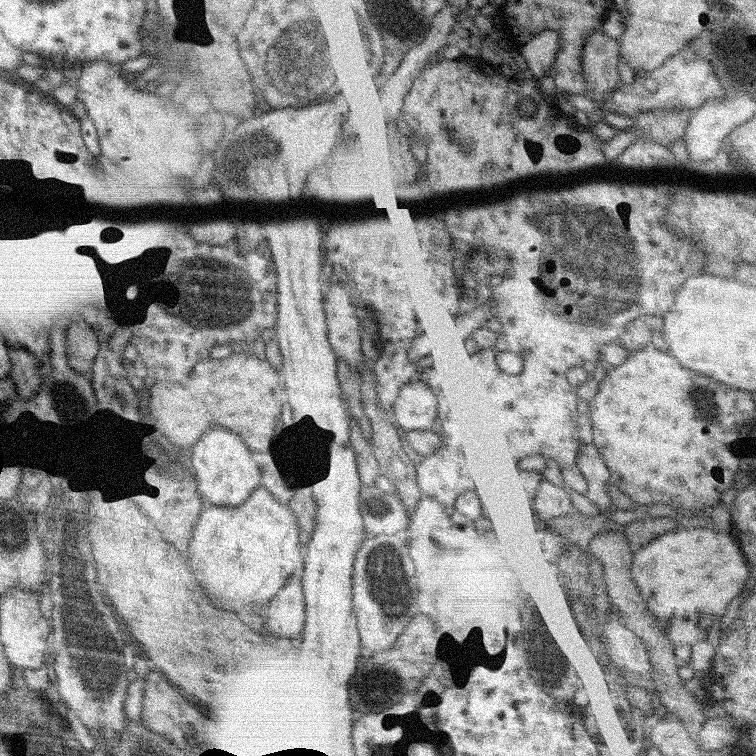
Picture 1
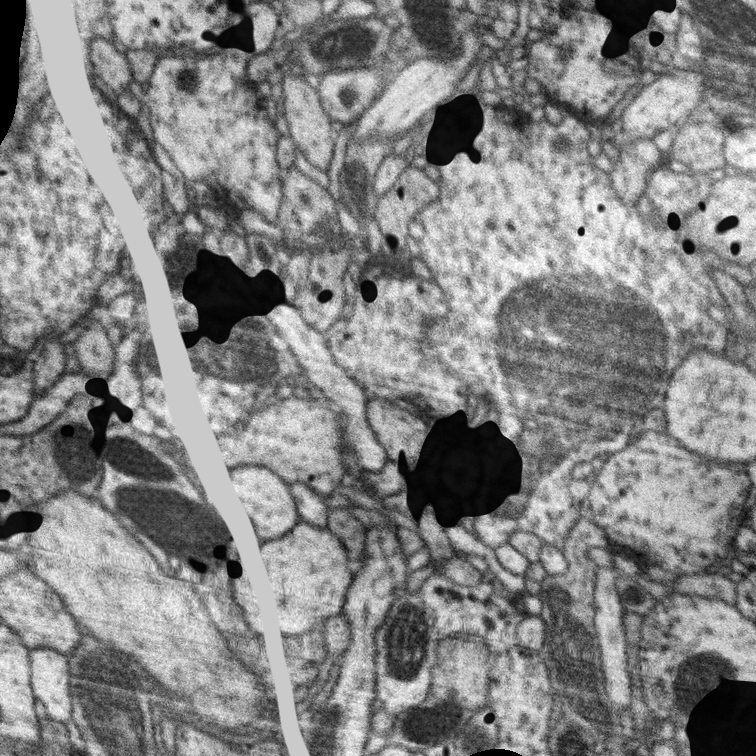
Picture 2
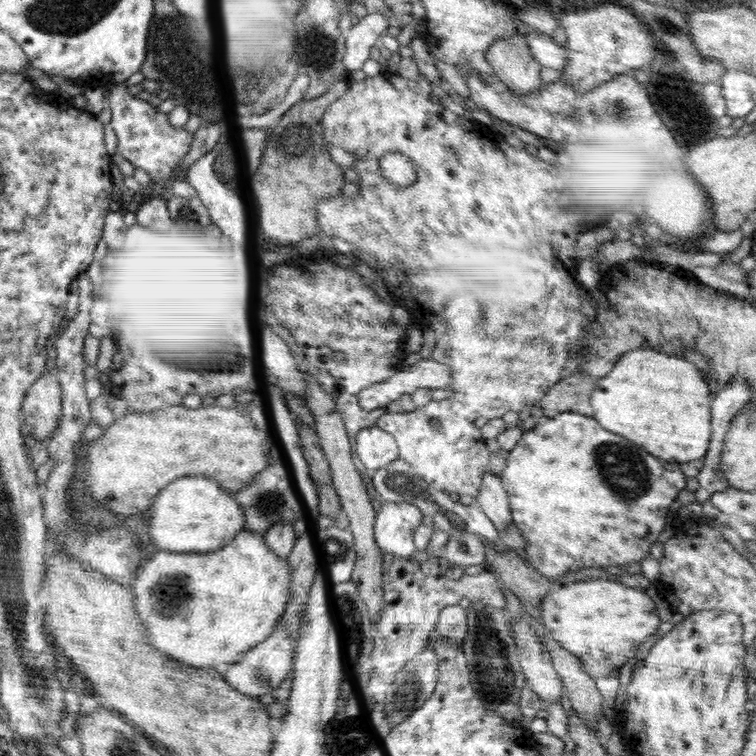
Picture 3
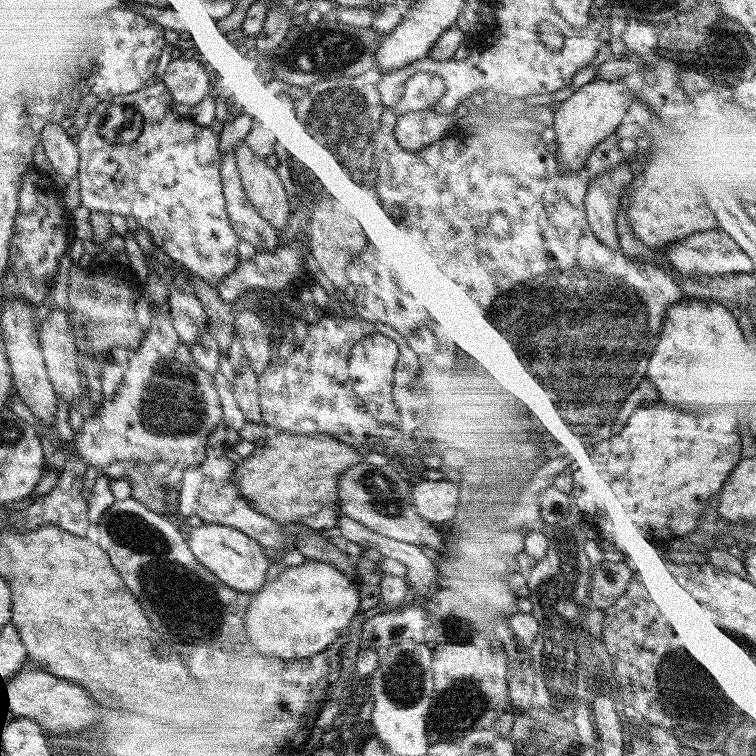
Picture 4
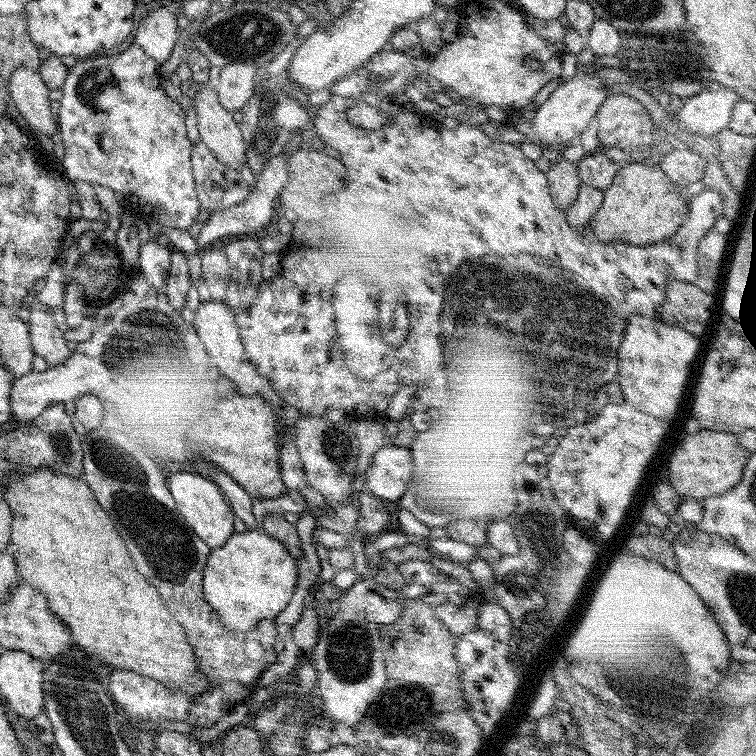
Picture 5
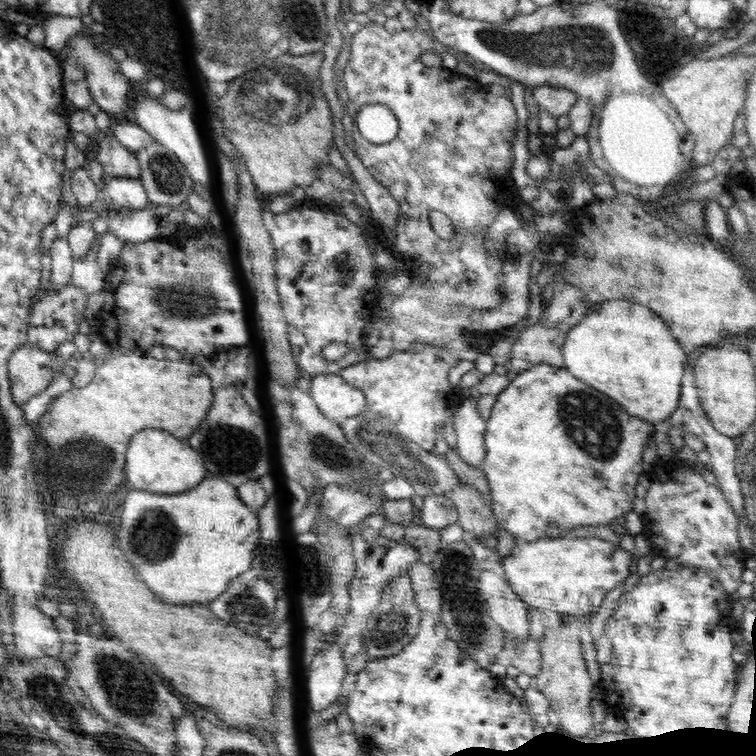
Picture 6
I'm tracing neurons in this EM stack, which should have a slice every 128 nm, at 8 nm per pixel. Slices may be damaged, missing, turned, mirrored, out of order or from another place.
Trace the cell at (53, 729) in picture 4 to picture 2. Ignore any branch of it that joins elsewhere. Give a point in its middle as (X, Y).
(30, 606)

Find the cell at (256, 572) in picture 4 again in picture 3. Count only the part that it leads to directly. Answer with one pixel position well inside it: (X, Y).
(192, 517)

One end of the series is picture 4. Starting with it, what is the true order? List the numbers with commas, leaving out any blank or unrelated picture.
4, 5, 2, 1, 3, 6

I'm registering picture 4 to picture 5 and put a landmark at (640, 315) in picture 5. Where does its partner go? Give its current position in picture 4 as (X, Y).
(687, 309)

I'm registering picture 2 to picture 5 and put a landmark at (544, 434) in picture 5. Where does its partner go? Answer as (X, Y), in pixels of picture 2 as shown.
(590, 454)

